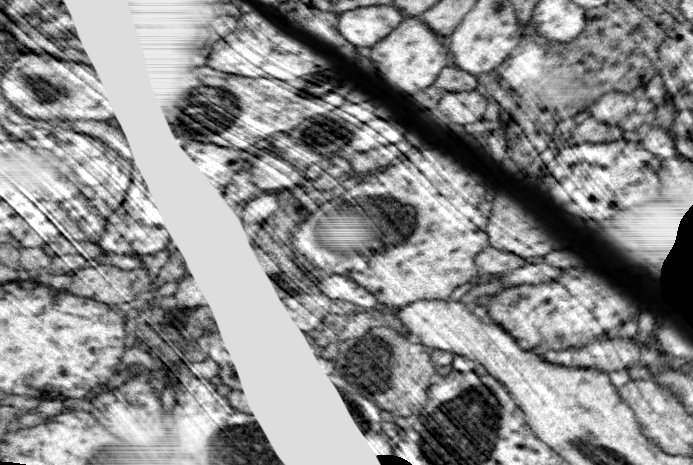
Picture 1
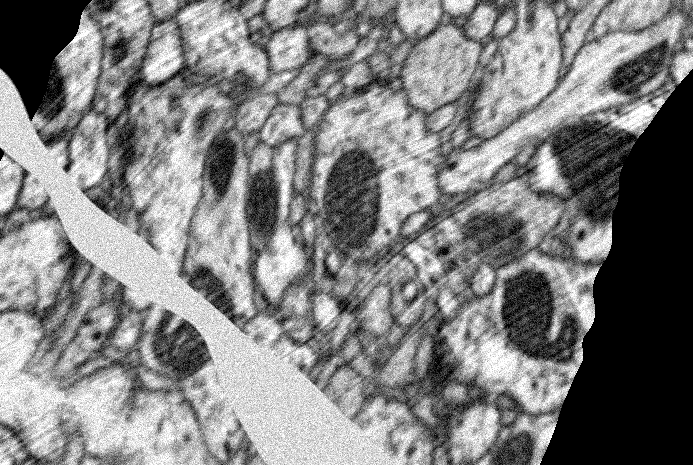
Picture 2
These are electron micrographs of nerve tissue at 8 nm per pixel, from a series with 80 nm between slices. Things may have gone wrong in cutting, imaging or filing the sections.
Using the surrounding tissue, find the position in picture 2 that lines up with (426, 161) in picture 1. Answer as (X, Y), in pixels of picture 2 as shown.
(329, 125)

